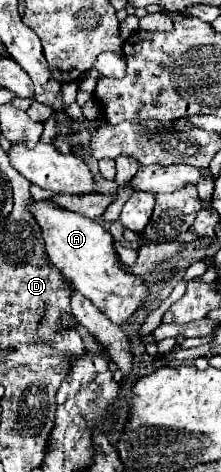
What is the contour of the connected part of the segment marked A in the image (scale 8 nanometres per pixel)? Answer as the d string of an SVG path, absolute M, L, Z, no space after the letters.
M32 200L28 204L28 212L36 218L42 230L46 254L50 256L52 264L72 280L74 290L90 298L92 304L102 310L114 324L122 324L136 312L136 308L148 296L148 284L142 280L142 276L132 276L118 266L118 258L114 254L114 238L106 228L78 212L56 206L52 200Z

